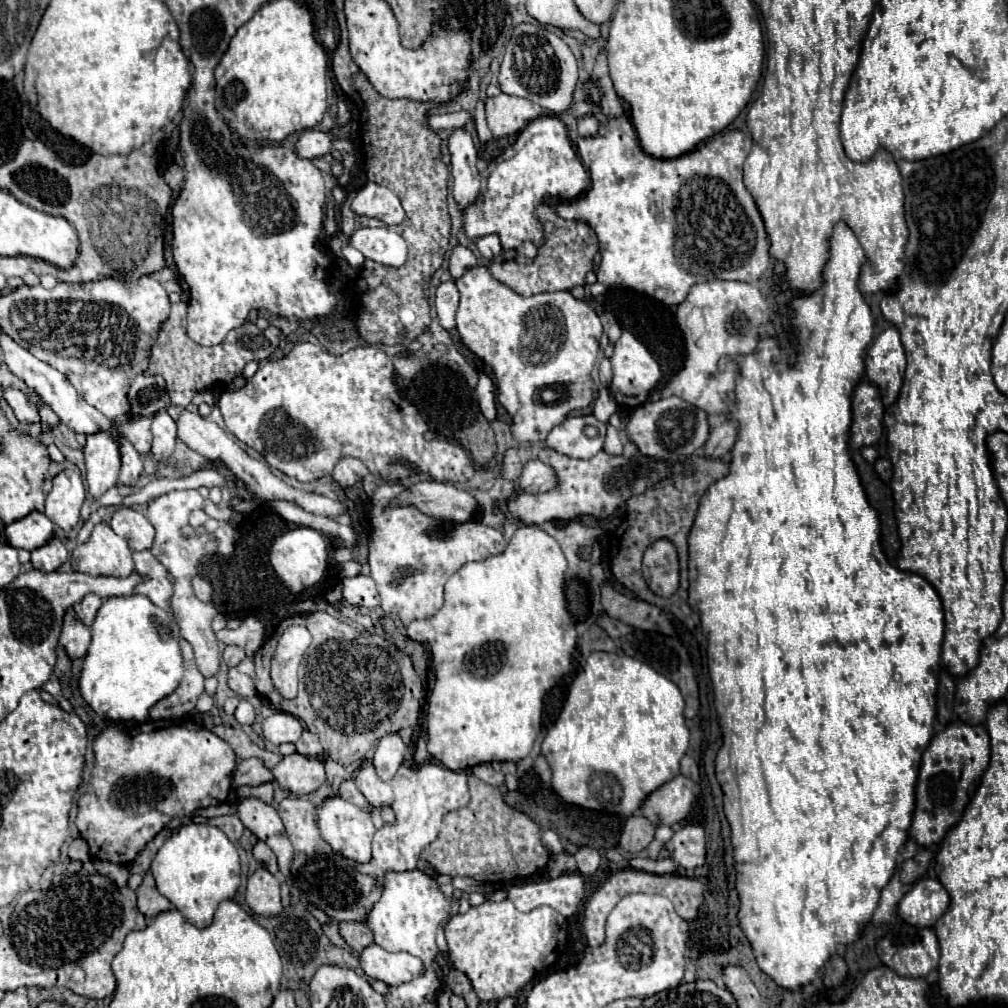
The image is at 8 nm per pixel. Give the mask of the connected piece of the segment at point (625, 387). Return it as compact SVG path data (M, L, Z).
M623 331L619 341L615 343L615 351L611 357L611 367L613 367L613 381L611 381L611 395L615 401L623 407L637 407L645 403L657 381L661 379L661 369L659 363L651 357L645 345L641 345L629 331Z

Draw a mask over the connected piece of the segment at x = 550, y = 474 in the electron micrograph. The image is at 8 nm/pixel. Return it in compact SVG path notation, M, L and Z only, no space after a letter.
M533 459L525 465L519 481L517 481L517 489L523 493L545 493L549 489L553 489L557 483L557 475L555 471L541 463L539 459Z

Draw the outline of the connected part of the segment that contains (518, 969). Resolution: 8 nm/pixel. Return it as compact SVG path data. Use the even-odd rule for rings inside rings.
M509 899L499 903L485 901L447 923L447 961L471 979L481 1001L499 1001L505 995L519 995L527 981L549 967L557 959L565 935L567 919L555 909L541 907L523 913Z

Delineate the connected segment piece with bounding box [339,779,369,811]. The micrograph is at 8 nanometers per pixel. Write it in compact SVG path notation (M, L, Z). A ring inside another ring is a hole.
M347 779L347 781L341 783L339 797L345 799L345 801L349 801L349 803L353 803L353 805L357 805L357 807L361 807L361 809L365 809L365 811L369 811L369 803L363 797L363 793L355 787L355 781L353 779Z

